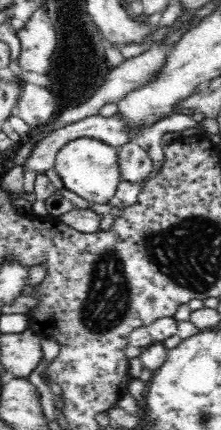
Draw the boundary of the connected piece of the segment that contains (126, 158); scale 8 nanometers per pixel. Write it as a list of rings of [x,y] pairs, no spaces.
[[[125,143],[118,149],[121,177],[127,181],[143,181],[151,171],[151,158],[137,143]]]

